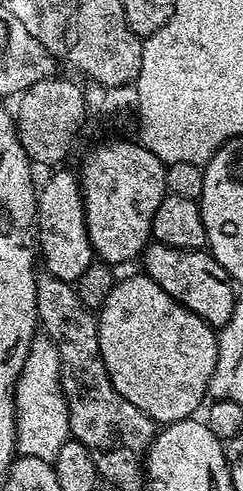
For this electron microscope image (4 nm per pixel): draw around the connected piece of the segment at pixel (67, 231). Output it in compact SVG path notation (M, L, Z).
M58 167L53 170L54 173L46 182L41 182L38 189L38 216L36 218L36 249L40 254L40 261L44 264L45 272L56 275L56 279L75 283L81 279L81 276L88 271L91 262L95 260L96 254L86 230L86 204L82 201L82 187L80 177L77 172L74 173L67 167Z

